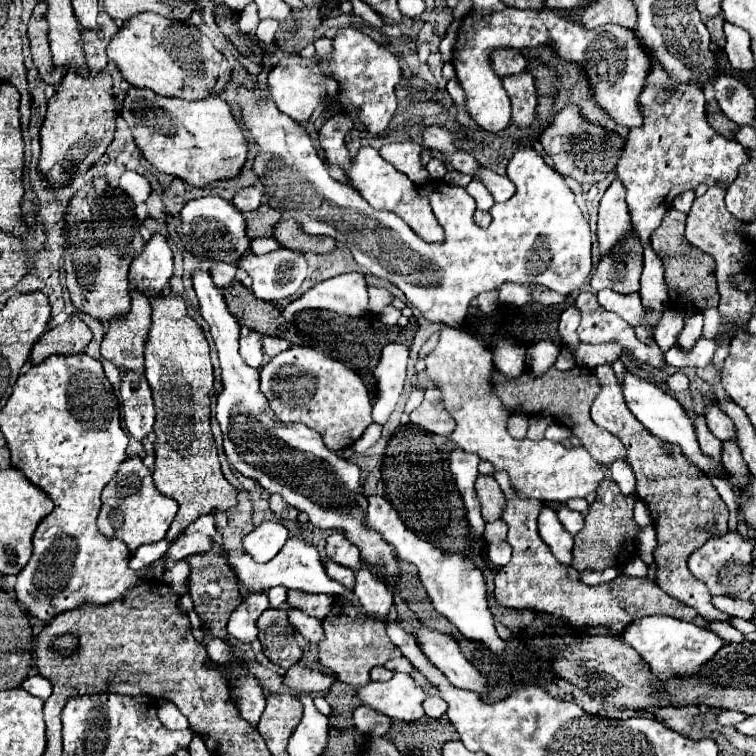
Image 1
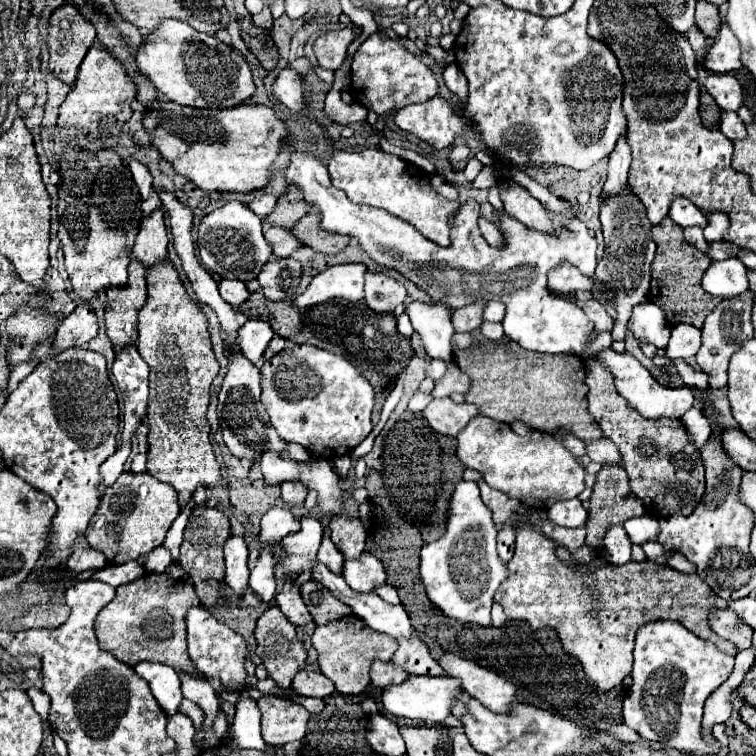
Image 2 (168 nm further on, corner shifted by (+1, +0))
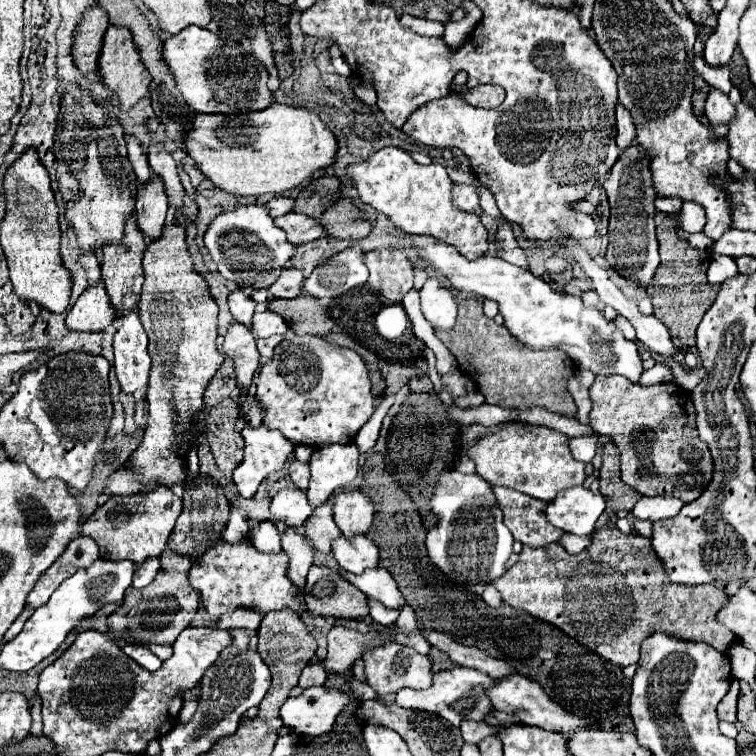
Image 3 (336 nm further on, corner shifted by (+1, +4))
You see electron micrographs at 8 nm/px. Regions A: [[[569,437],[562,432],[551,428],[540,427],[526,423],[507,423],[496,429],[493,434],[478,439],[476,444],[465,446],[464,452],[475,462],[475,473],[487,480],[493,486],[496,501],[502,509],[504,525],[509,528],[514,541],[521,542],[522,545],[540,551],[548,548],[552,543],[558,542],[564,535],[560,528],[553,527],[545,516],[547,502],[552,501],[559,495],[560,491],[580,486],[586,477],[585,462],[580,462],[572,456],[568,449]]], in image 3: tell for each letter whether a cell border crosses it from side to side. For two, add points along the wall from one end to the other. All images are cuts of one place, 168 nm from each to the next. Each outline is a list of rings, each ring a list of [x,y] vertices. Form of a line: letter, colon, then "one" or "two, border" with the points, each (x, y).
A: two, border (493, 487), (510, 487), (546, 502)

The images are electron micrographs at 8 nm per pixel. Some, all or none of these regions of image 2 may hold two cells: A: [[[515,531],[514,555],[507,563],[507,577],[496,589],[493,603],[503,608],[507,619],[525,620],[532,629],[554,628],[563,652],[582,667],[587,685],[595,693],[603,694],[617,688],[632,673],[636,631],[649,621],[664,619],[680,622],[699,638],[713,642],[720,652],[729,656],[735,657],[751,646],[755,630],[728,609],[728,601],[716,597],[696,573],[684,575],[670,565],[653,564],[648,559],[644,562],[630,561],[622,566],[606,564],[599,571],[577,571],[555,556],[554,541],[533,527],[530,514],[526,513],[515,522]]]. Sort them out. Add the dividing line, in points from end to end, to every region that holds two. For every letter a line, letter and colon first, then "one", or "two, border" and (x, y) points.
A: two, border (727, 607), (713, 607), (707, 613), (707, 622), (719, 635), (729, 639), (741, 652)

